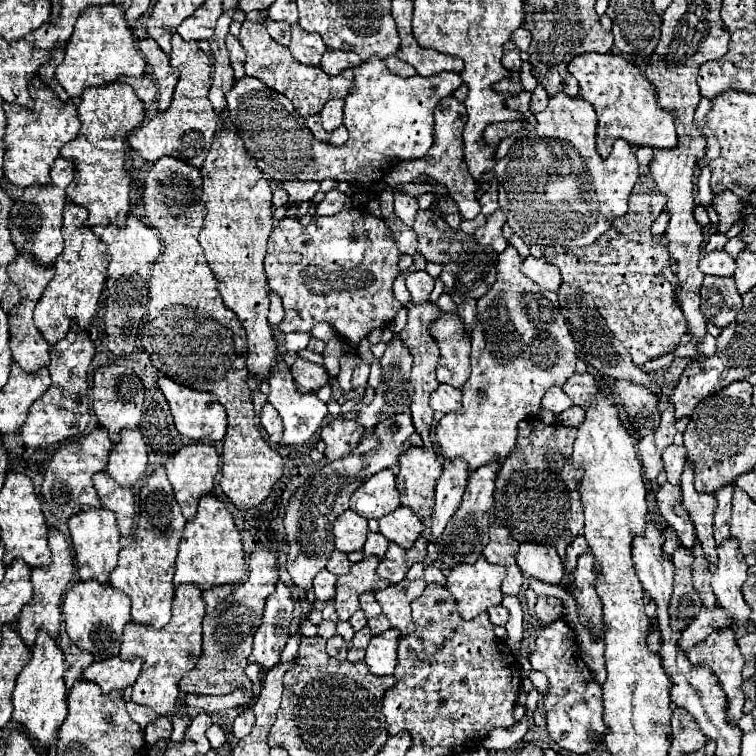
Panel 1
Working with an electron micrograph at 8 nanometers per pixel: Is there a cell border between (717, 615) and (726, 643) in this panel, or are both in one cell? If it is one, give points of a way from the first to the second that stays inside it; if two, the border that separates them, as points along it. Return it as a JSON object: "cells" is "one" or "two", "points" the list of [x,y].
{"cells":"two","points":[[723,629],[725,629],[725,627],[731,627]]}

